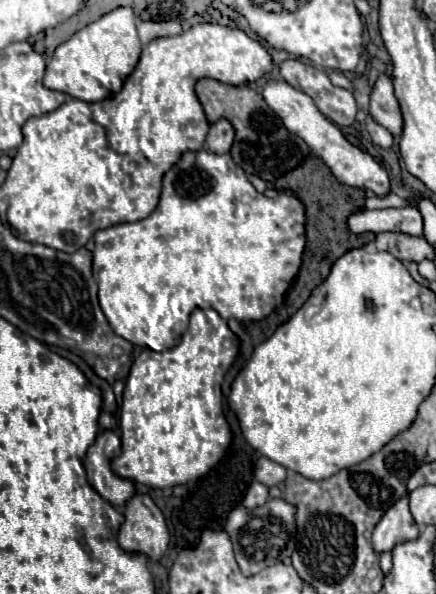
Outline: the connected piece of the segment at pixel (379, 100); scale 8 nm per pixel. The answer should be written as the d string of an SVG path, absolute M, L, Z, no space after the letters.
M380 74L376 84L374 84L374 90L370 96L370 114L374 116L374 120L378 124L388 128L392 134L402 132L400 106L398 106L398 100L394 96L392 82L386 74Z

